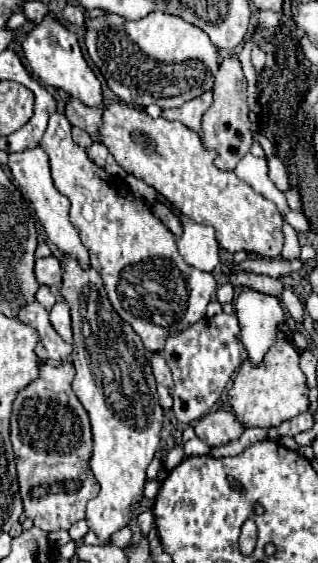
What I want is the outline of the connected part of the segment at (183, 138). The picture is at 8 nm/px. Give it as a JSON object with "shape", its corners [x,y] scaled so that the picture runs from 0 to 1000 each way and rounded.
{"shape":[[[362,181],[324,195],[324,256],[406,309],[456,320],[607,394],[670,401],[676,423],[701,444],[726,451],[770,444],[852,462],[884,455],[890,412],[871,366],[796,341],[739,306],[689,302],[670,291],[682,270],[645,263],[619,234],[557,213],[475,210],[456,195]]]}

